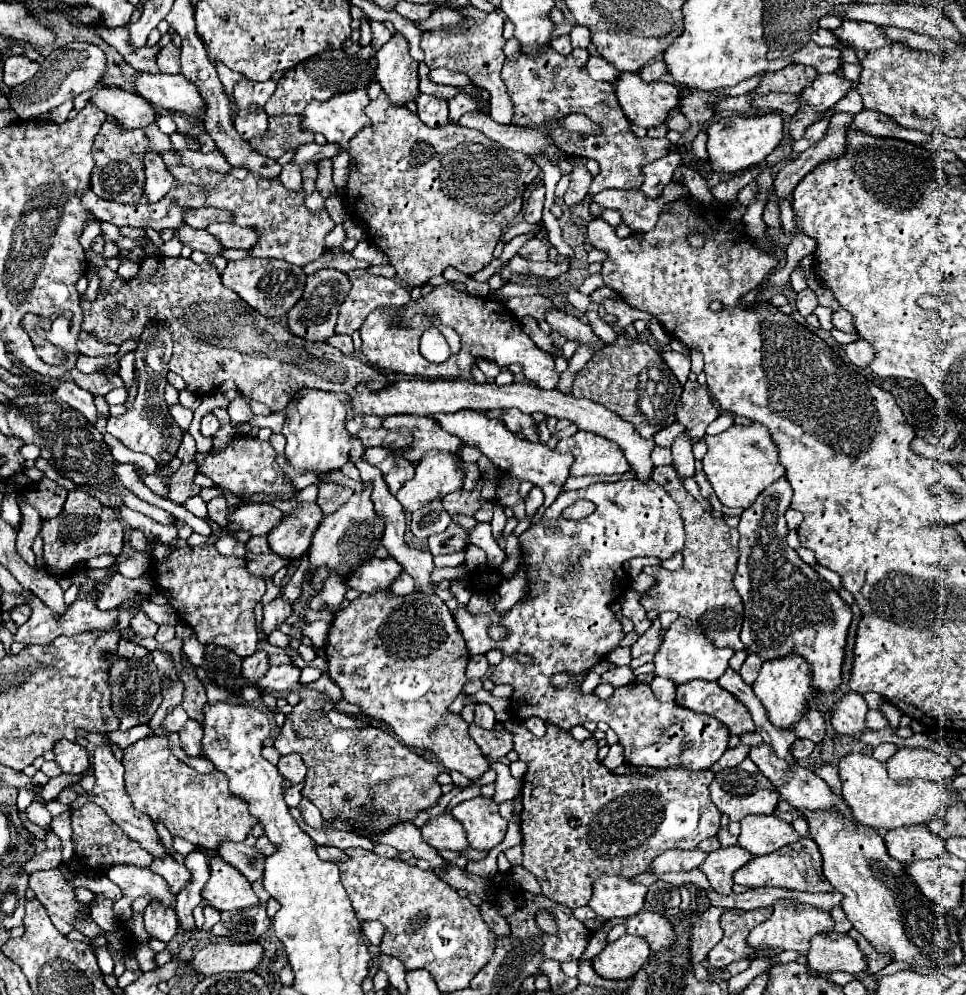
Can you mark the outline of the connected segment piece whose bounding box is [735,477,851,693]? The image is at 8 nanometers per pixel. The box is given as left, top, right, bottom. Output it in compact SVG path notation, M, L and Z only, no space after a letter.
M781 477L741 513L737 525L741 535L741 557L735 573L735 589L745 605L741 641L763 661L785 657L787 653L799 653L813 669L813 687L833 693L841 683L843 649L851 623L851 609L811 565L803 563L797 553L785 545L789 531L785 511L789 501L791 487L787 479Z

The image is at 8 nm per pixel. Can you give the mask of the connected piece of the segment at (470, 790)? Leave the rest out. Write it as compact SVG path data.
M470 786L465 789L463 789L461 792L459 792L453 799L449 802L446 812L450 813L451 809L455 807L455 805L459 804L463 800L469 800L474 797L481 795L481 787L480 786Z

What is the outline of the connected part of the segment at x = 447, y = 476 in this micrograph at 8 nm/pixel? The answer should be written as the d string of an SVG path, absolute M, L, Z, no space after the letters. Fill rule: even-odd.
M461 449L425 453L415 467L415 477L397 493L403 509L413 513L433 499L441 499L443 495L463 489L465 473L459 469L459 461Z

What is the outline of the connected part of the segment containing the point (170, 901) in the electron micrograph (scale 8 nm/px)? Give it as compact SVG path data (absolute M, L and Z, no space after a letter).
M121 863L117 867L109 867L109 871L105 875L115 885L119 885L121 891L123 891L123 899L115 901L115 905L113 905L113 911L115 911L117 919L127 921L131 917L133 899L137 899L141 895L151 895L153 899L159 899L167 907L175 905L175 895L169 893L167 881L161 875L153 873L151 869Z

